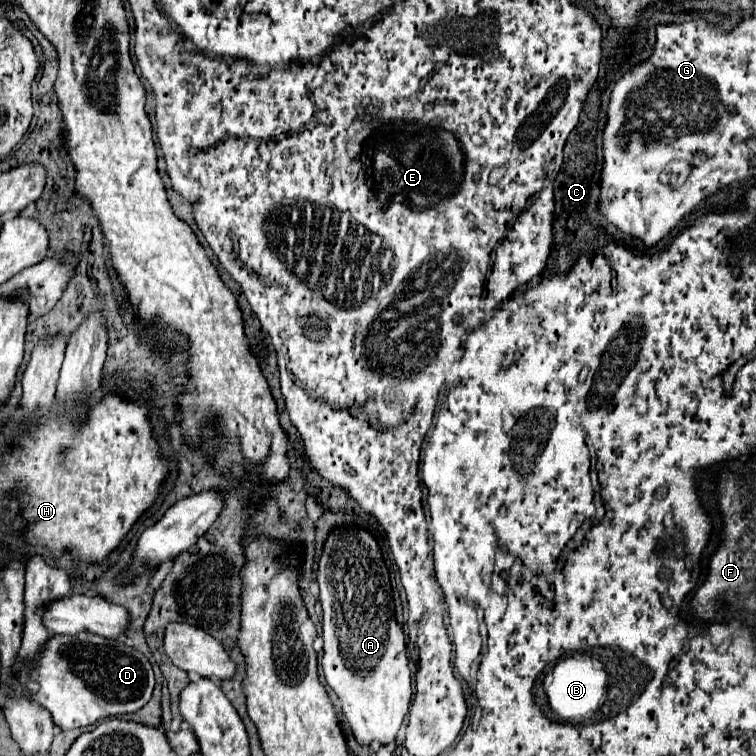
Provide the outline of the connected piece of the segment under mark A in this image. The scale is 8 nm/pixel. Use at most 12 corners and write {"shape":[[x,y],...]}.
{"shape":[[375,538],[319,558],[323,674],[355,740],[411,706],[405,636]]}

